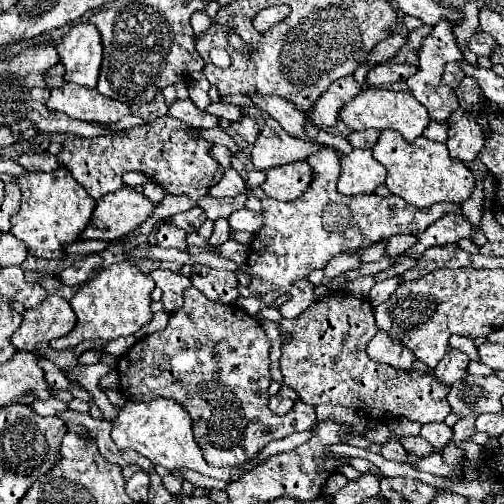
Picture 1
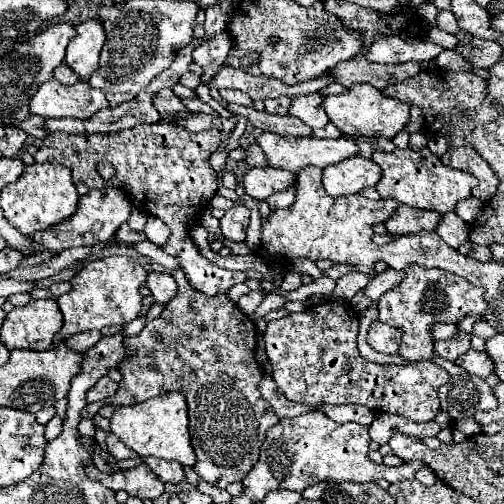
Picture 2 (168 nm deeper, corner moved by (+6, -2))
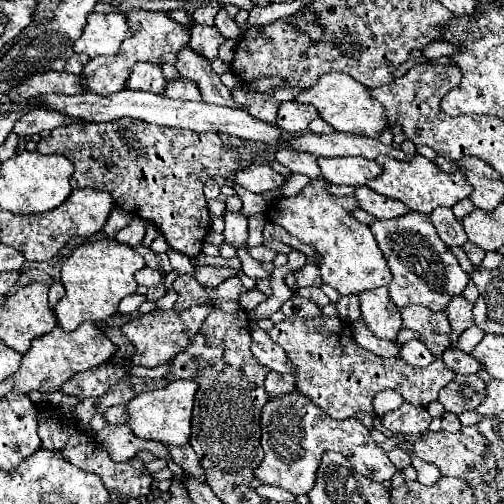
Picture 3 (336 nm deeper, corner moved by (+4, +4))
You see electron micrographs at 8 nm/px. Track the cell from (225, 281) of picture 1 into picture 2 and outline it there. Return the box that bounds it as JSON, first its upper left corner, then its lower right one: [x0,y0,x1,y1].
[34,122,246,296]

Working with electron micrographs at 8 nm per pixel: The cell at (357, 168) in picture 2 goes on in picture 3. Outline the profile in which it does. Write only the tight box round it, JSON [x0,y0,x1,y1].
[318,158,382,186]

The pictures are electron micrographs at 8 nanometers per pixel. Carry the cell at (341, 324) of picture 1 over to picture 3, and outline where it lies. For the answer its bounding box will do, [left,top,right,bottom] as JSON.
[268,318,454,420]

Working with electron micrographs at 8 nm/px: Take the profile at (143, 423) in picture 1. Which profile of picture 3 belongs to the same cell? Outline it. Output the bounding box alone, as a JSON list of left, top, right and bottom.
[126,380,198,444]

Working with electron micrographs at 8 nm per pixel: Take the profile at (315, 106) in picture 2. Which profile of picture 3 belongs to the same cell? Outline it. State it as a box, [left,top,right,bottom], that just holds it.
[278,102,318,134]

